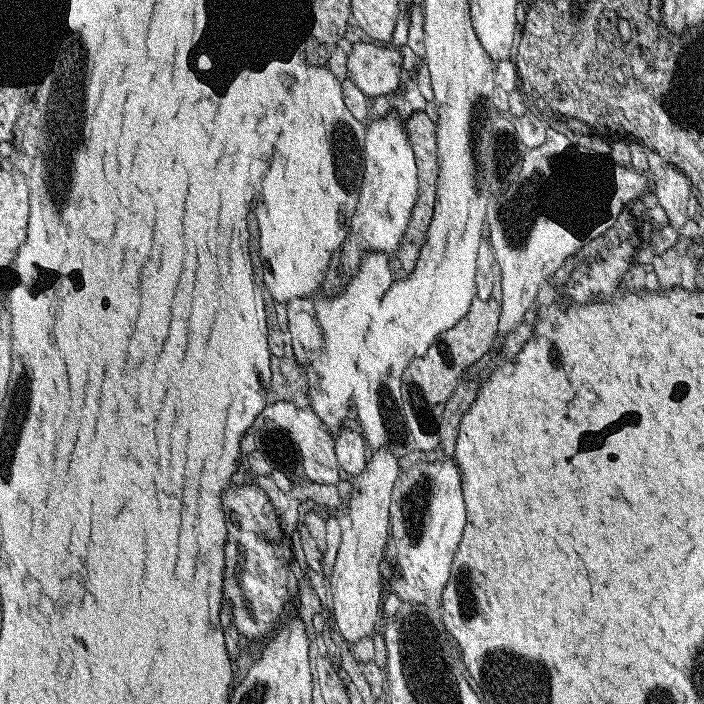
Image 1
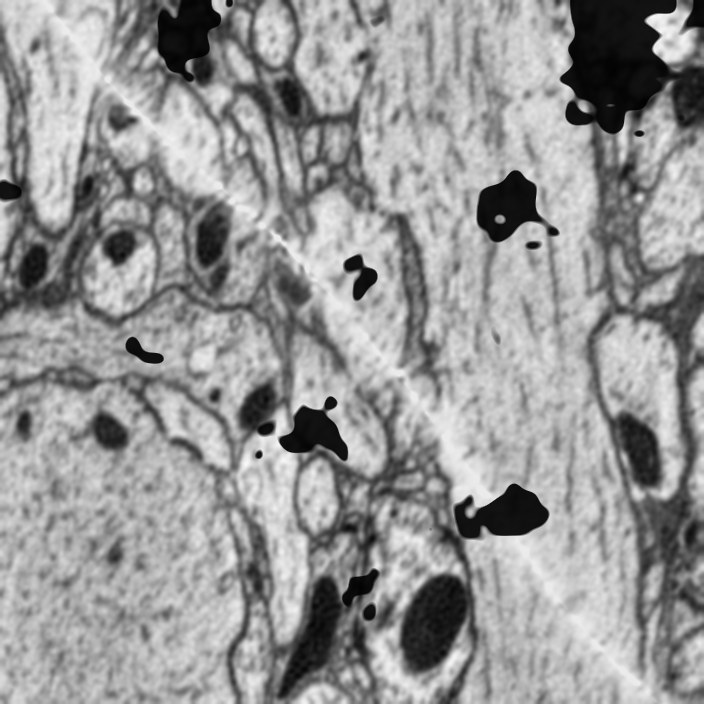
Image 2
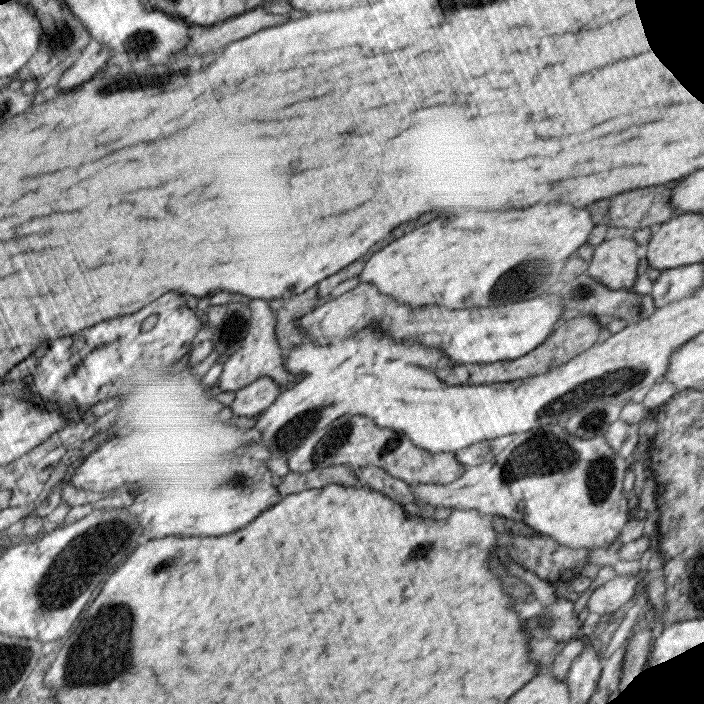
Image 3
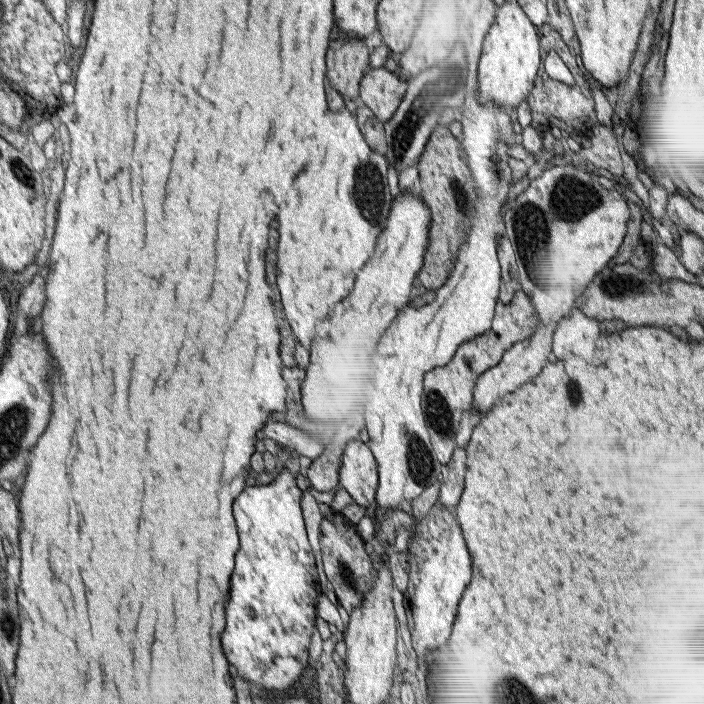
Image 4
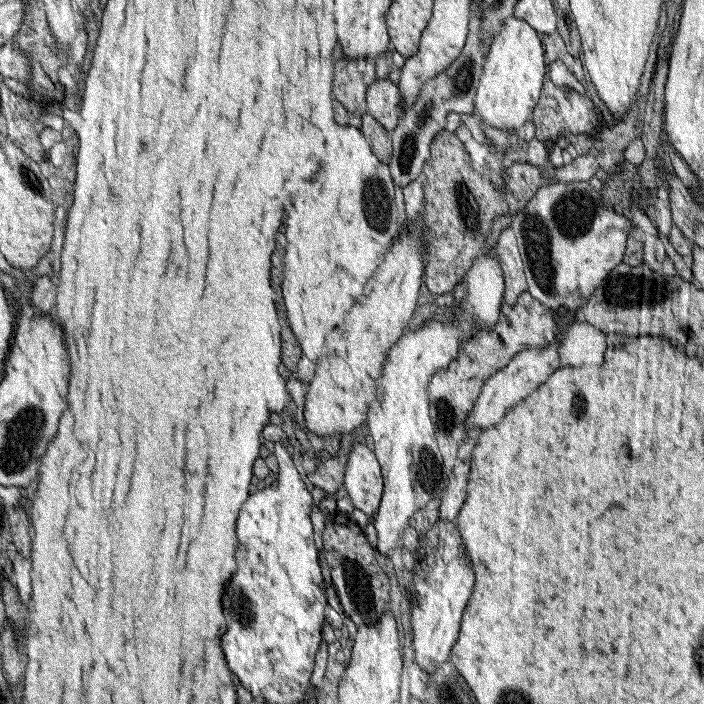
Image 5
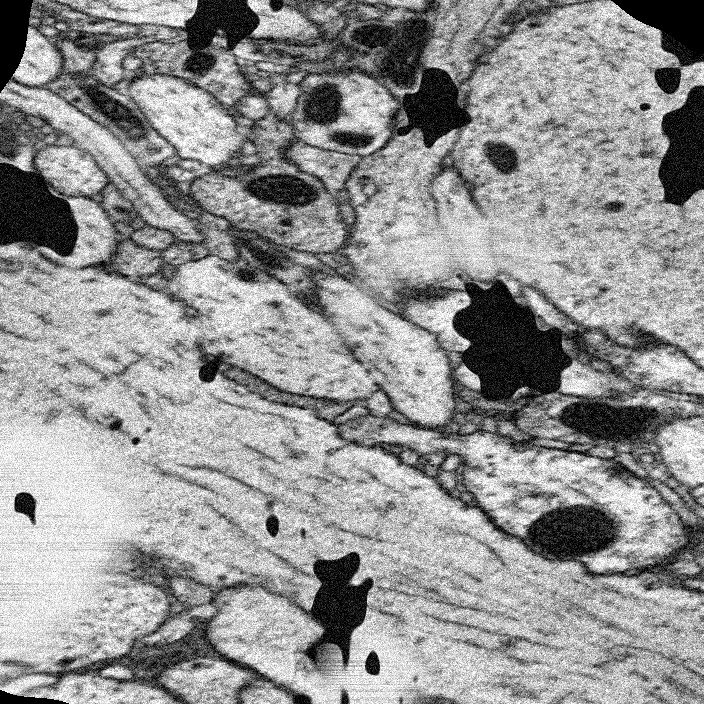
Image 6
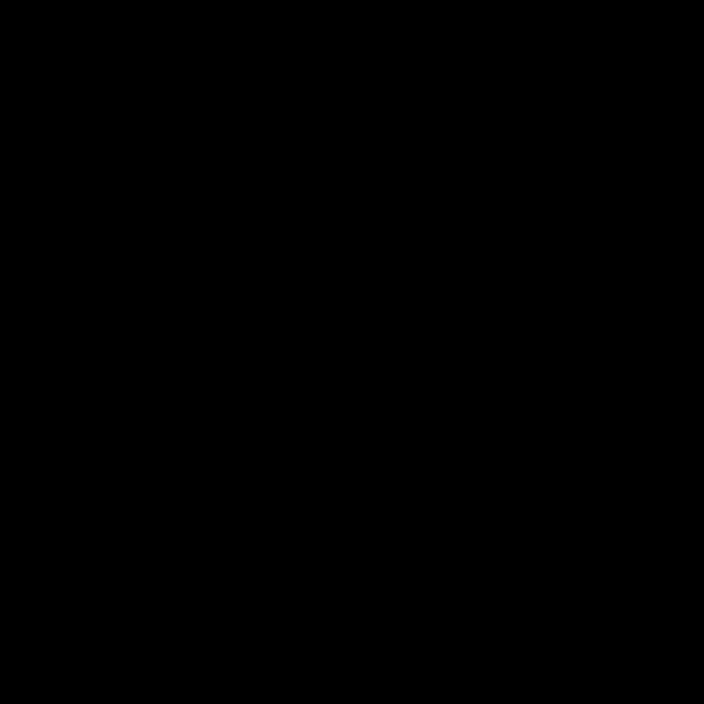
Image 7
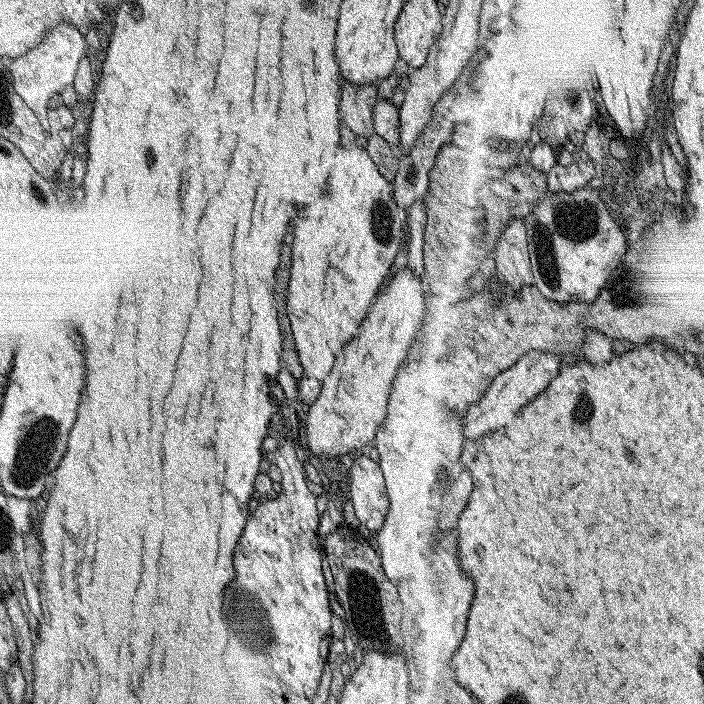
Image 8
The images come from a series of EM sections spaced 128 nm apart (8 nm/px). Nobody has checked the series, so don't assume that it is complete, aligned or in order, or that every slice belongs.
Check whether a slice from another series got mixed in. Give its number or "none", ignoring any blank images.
none

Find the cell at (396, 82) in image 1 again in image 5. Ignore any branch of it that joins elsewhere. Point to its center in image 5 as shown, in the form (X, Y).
(383, 98)

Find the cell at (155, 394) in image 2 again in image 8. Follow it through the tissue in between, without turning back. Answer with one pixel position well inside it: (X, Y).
(511, 391)

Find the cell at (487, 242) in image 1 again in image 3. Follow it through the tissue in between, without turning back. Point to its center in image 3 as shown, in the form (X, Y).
(478, 454)

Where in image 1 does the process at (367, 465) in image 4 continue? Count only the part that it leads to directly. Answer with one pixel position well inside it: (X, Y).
(349, 448)

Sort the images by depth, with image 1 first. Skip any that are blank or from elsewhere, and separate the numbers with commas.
1, 3, 4, 5, 8, 6, 2

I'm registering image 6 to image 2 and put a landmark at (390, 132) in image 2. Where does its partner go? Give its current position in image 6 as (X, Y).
(129, 308)

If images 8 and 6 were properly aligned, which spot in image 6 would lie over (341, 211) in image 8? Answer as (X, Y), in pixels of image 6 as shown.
(209, 311)

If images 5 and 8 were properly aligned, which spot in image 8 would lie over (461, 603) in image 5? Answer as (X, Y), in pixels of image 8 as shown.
(461, 596)

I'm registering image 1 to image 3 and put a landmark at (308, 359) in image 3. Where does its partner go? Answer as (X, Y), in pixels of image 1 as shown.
(341, 395)

